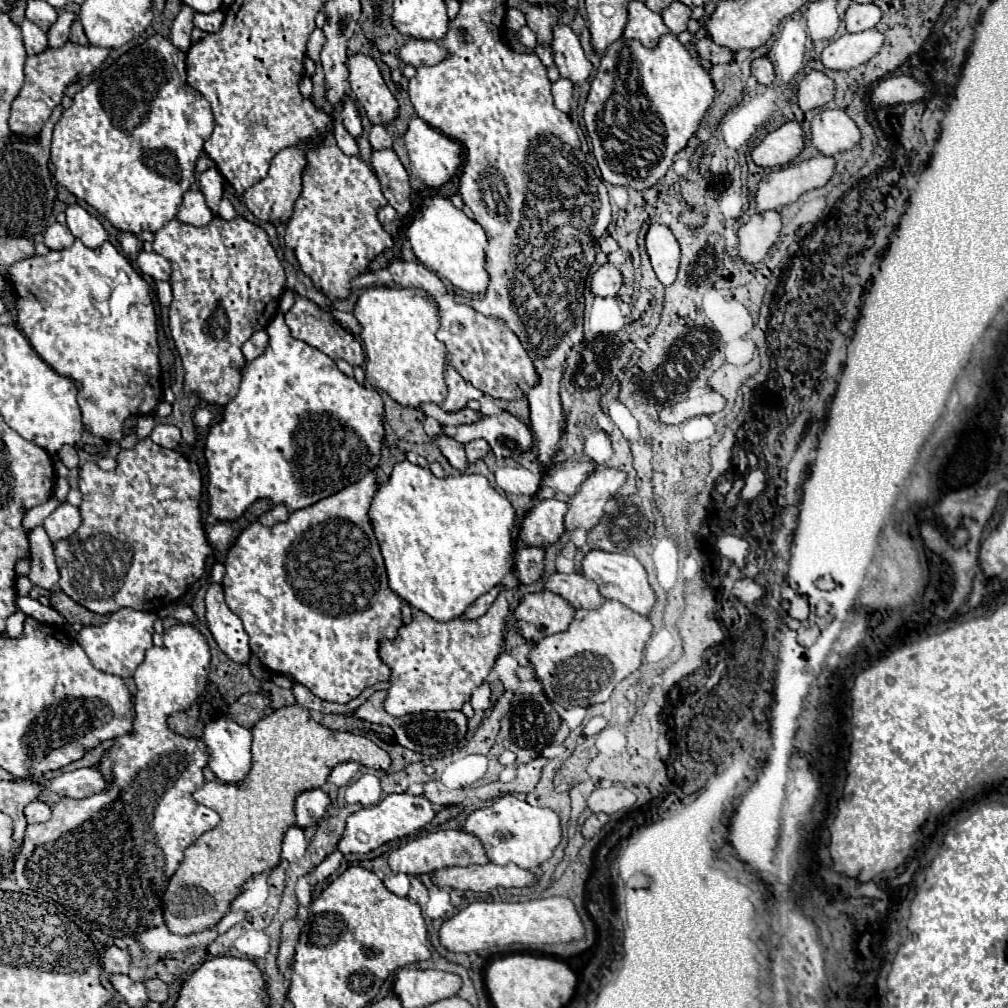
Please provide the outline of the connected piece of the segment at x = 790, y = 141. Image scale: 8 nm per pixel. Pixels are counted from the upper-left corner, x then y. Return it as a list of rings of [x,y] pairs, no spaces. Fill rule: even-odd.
[[[785,122],[781,128],[769,132],[763,142],[751,152],[759,166],[785,166],[805,148],[805,132],[799,122]]]

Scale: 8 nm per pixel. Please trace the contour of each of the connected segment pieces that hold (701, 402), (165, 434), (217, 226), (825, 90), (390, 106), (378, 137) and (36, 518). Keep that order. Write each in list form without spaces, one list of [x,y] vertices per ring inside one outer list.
[[[709,390],[709,392],[699,394],[695,398],[687,398],[687,400],[681,400],[677,404],[669,406],[669,408],[663,408],[659,412],[659,420],[665,424],[679,424],[679,422],[693,418],[693,416],[721,412],[723,408],[725,408],[725,398],[719,392]]]
[[[157,422],[155,428],[151,430],[151,440],[159,446],[165,446],[165,448],[177,448],[179,440],[181,440],[181,432],[177,426],[171,426],[171,424],[161,424]]]
[[[217,216],[201,228],[181,224],[173,218],[159,232],[155,232],[153,250],[171,262],[169,284],[173,288],[173,302],[169,306],[169,326],[185,368],[183,392],[197,394],[207,404],[225,406],[237,394],[241,370],[247,364],[241,352],[243,342],[255,330],[263,330],[279,310],[279,298],[285,290],[285,270],[271,248],[267,232],[243,216],[235,216],[233,220],[223,220]]]
[[[811,70],[799,84],[797,100],[801,110],[813,110],[817,106],[825,106],[835,96],[835,82],[819,70]]]
[[[363,54],[349,56],[349,86],[371,124],[387,124],[397,116],[397,100],[387,88],[377,64]]]
[[[373,126],[373,130],[369,132],[369,144],[373,150],[381,150],[381,148],[391,148],[391,136],[387,134],[385,126]]]
[[[49,498],[45,504],[39,504],[39,506],[35,506],[35,508],[31,508],[27,514],[25,514],[25,518],[23,518],[23,528],[25,528],[25,532],[29,532],[29,530],[33,530],[35,526],[39,526],[55,508],[57,508],[57,500],[55,498]]]

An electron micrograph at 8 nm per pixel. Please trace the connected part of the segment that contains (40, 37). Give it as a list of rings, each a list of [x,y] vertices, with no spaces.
[[[25,20],[21,24],[21,32],[23,32],[25,50],[27,50],[29,56],[31,54],[39,54],[39,52],[43,52],[47,48],[47,36],[45,36],[45,32],[37,24],[33,24],[31,20]]]

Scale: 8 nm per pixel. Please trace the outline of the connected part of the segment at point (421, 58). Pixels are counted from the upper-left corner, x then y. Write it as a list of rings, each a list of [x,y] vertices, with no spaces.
[[[411,38],[401,48],[399,56],[401,56],[401,60],[405,64],[411,64],[411,66],[419,68],[419,66],[439,64],[447,56],[447,50],[443,48],[441,42],[435,42],[435,40],[415,40],[415,38]]]

